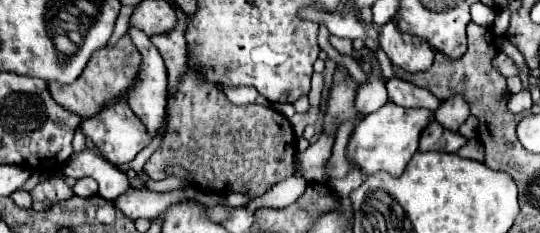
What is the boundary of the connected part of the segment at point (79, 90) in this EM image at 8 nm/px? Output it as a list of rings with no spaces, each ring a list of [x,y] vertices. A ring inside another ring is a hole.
[[[124,34],[118,40],[118,44],[104,46],[104,48],[96,50],[92,54],[92,58],[88,60],[80,78],[76,78],[72,84],[60,84],[60,82],[46,82],[46,84],[48,84],[52,98],[60,106],[64,106],[66,110],[70,110],[78,116],[94,116],[104,106],[104,102],[118,98],[122,92],[126,92],[132,86],[134,78],[138,76],[140,62],[142,62],[140,52],[136,50],[132,38],[128,38],[128,34]]]

